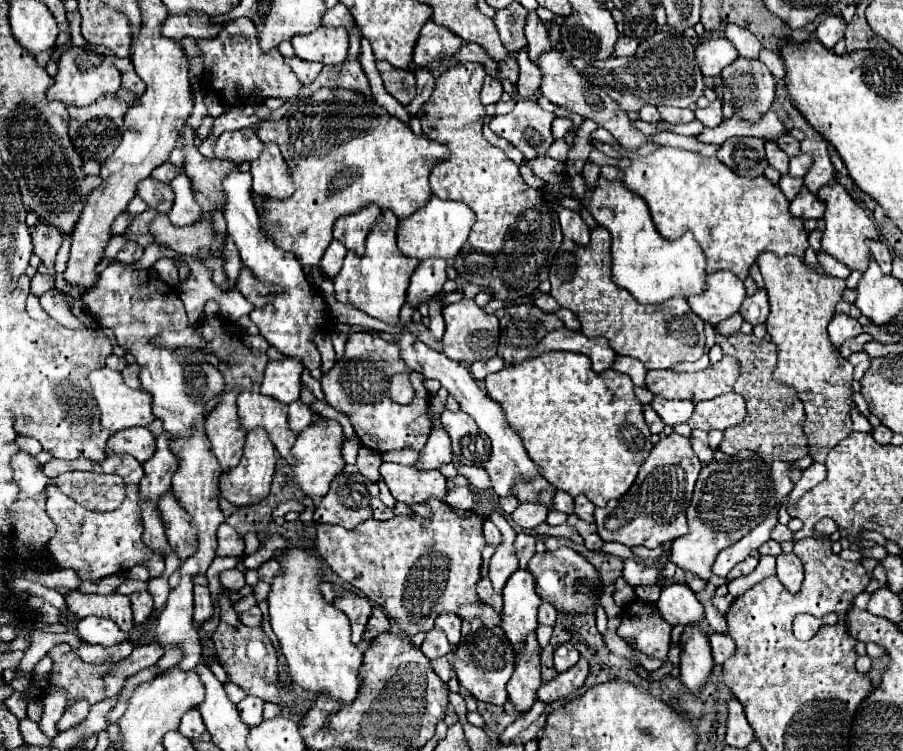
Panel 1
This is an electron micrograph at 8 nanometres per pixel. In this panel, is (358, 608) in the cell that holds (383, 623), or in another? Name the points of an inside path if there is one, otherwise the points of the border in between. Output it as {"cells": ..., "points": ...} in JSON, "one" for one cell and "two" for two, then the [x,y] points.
{"cells":"two","points":[[363,644],[363,634],[365,633],[367,622],[369,621],[373,605]]}

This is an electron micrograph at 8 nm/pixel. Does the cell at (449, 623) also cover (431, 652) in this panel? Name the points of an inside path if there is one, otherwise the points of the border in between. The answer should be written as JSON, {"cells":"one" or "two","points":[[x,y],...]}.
{"cells":"two","points":[[434,627],[439,627],[441,630],[443,630],[443,632],[447,635],[447,638],[449,639],[451,646]]}

